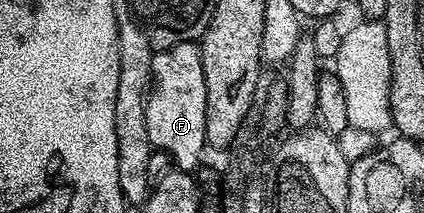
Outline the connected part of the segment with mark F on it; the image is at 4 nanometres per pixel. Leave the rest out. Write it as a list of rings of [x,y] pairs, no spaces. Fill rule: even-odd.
[[[183,38],[168,48],[159,48],[151,57],[151,87],[145,102],[145,126],[149,126],[149,138],[152,149],[168,152],[176,169],[180,172],[194,173],[200,167],[199,159],[203,156],[203,148],[208,147],[205,134],[205,110],[207,95],[205,94],[205,74],[201,70],[201,54],[198,43]]]

